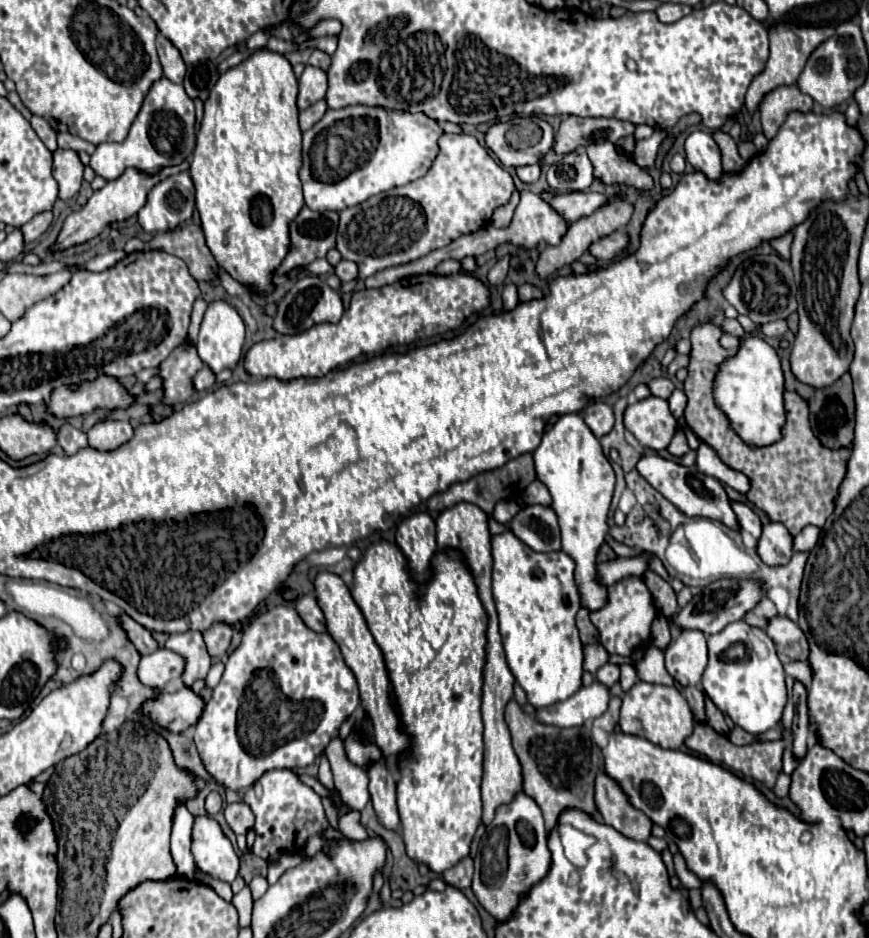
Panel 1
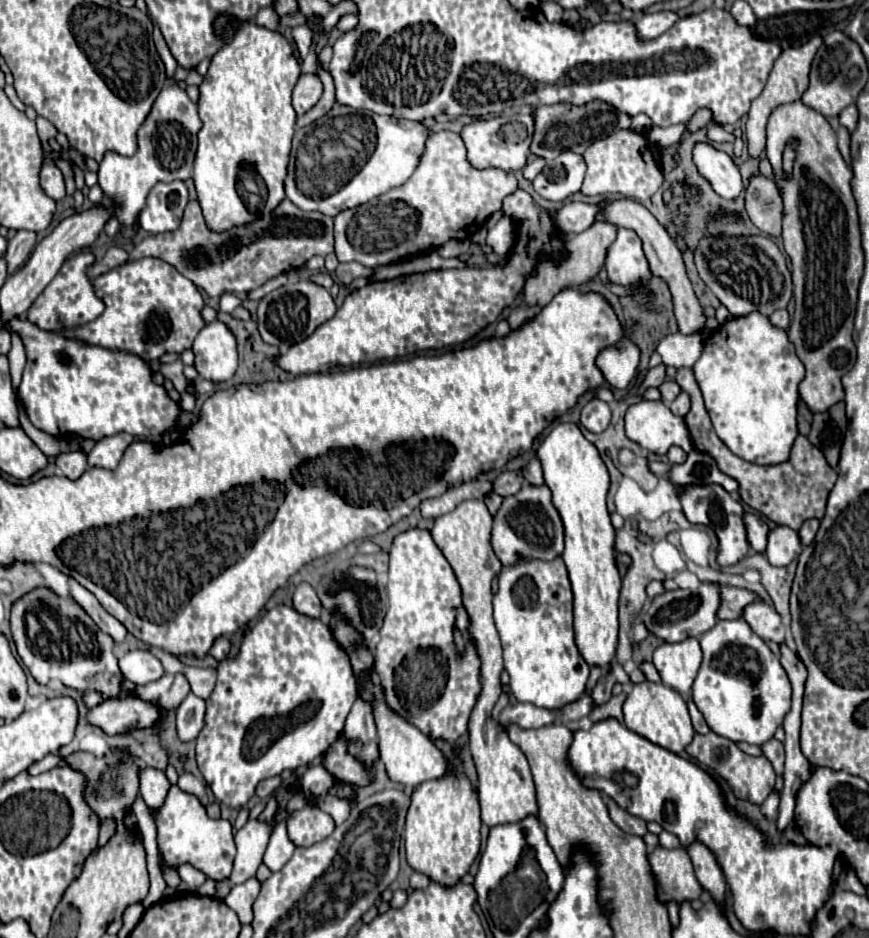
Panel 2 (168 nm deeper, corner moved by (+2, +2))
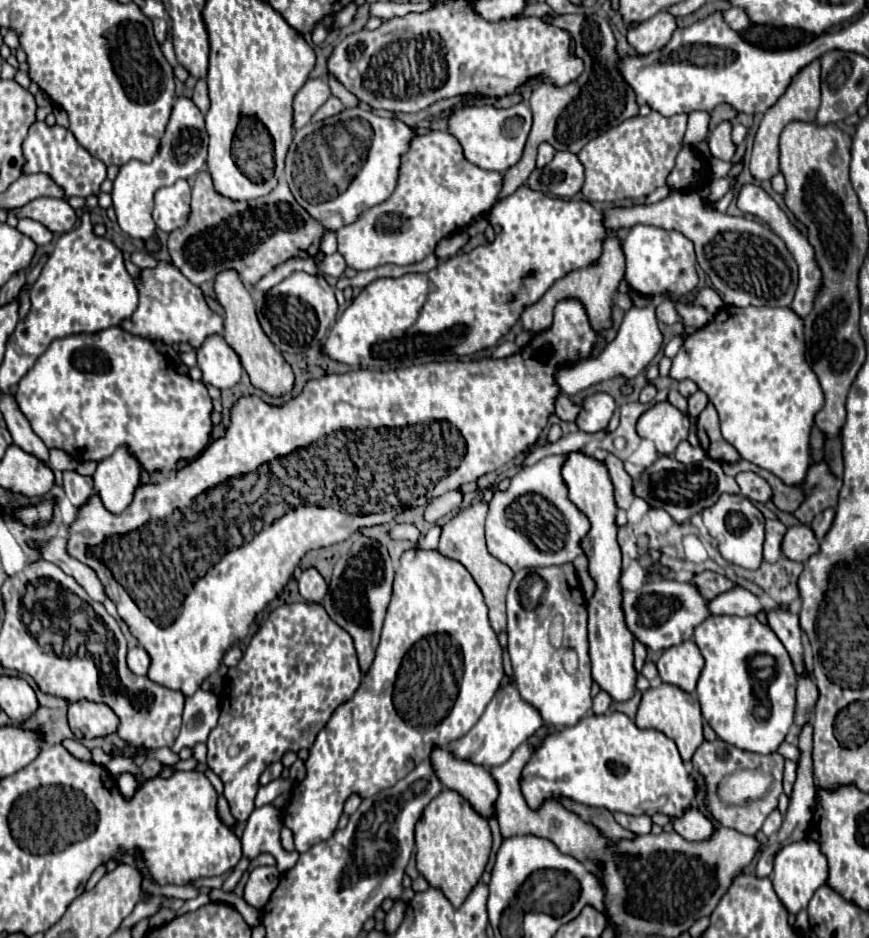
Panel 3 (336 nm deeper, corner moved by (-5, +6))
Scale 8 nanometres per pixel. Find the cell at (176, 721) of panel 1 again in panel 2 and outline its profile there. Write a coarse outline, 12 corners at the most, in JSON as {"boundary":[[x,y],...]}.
{"boundary":[[140,697],[106,699],[88,721],[108,735],[154,727],[160,705]]}

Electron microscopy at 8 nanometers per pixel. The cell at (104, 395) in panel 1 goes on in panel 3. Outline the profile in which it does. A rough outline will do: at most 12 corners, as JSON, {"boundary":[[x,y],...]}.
{"boundary":[[121,327],[55,339],[15,399],[75,461],[169,475],[205,383]]}

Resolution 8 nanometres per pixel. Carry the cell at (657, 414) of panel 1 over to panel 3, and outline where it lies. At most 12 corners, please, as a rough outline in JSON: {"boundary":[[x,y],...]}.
{"boundary":[[669,401],[655,403],[637,433],[671,455],[687,439],[689,417]]}

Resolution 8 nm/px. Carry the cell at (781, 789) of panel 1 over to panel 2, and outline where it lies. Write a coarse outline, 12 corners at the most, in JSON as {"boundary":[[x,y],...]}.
{"boundary":[[772,791],[762,803],[762,813],[770,819],[778,815],[780,793]]}

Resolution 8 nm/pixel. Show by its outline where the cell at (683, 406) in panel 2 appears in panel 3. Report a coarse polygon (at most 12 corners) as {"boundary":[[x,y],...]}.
{"boundary":[[703,391],[689,397],[689,415],[697,417],[707,407]]}

